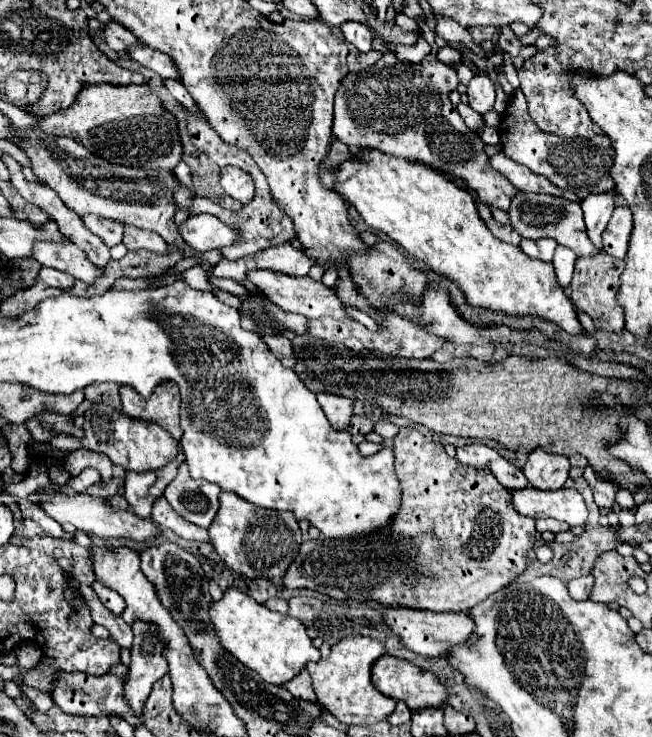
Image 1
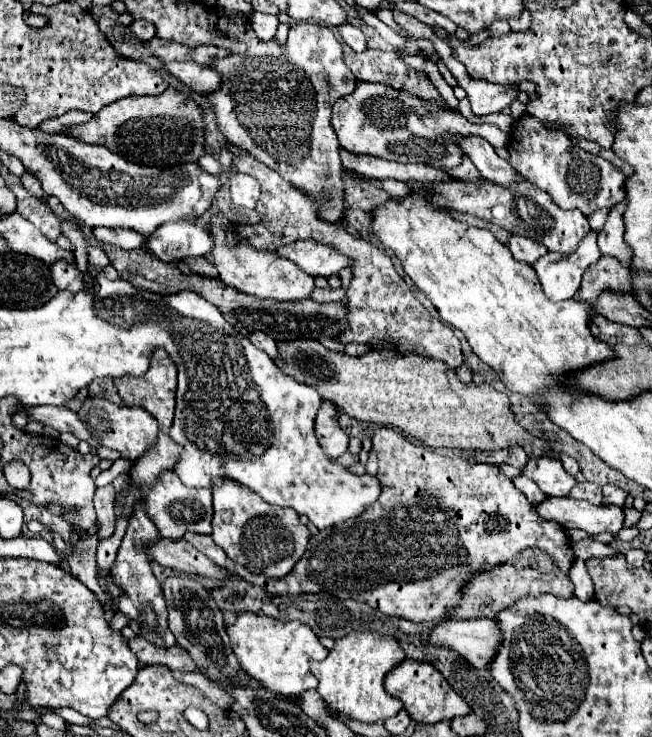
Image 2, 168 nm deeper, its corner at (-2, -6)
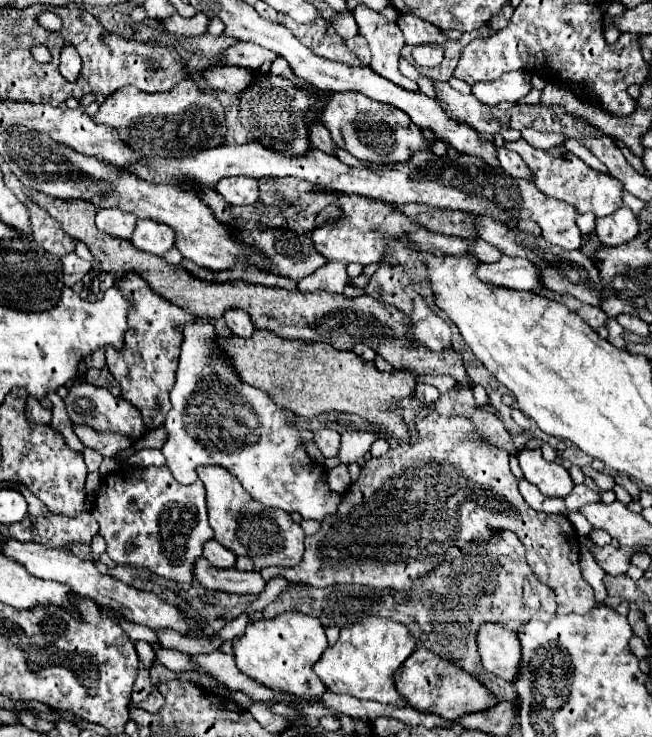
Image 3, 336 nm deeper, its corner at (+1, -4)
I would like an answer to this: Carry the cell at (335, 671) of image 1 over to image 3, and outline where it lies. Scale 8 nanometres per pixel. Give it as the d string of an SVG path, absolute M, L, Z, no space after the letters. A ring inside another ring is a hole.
M370 617L340 631L340 639L324 651L314 665L314 673L328 691L346 693L358 699L372 699L384 705L406 705L400 693L394 689L392 677L404 659L414 651L414 639L402 623Z

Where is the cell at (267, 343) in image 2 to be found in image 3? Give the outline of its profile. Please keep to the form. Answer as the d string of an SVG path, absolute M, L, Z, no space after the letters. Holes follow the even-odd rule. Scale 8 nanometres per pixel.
M230 309L224 315L224 319L226 319L226 325L232 329L234 335L238 335L238 337L252 337L254 335L254 325L242 309Z

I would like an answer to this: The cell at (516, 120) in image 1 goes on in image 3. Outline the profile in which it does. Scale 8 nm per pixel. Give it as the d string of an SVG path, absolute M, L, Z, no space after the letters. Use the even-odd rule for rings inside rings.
M518 139L514 143L506 143L506 147L516 151L524 159L524 163L528 165L528 169L532 173L532 183L546 197L566 201L566 203L574 205L578 209L578 213L594 213L596 217L606 217L622 207L624 185L616 177L592 169L580 157L570 153L564 145L556 145L550 149L536 149L532 145L528 145L524 139Z

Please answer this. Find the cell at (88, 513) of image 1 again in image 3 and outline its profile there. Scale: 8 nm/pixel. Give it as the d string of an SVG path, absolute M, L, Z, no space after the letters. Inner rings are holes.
M200 557L194 563L194 579L206 589L226 591L226 593L236 593L236 595L258 595L266 587L266 581L256 571L244 573L234 567L218 569L210 565L210 561L206 561L204 557Z

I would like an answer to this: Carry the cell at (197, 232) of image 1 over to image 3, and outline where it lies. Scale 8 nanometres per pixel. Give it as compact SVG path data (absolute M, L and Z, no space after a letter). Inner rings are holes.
M142 219L138 221L130 241L136 249L162 257L174 247L174 231L168 229L168 225L162 225L158 221Z

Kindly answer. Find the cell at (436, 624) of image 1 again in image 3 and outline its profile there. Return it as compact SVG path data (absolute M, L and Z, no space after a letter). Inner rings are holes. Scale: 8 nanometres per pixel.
M482 623L476 635L478 655L486 671L512 681L518 675L520 641L514 631L498 623Z

